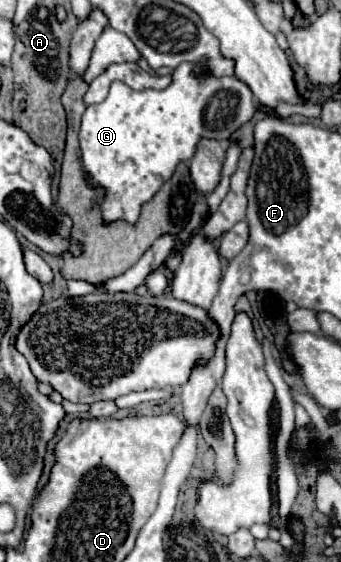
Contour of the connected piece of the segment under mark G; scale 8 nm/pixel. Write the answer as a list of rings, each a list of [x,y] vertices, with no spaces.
[[[181,63],[173,75],[167,89],[145,89],[133,91],[123,81],[113,81],[109,95],[99,105],[89,105],[83,113],[83,123],[79,131],[81,143],[81,167],[87,177],[87,185],[105,191],[103,203],[99,205],[101,219],[105,225],[113,221],[125,221],[135,225],[141,213],[141,205],[147,203],[161,185],[173,175],[179,163],[187,163],[193,157],[199,139],[227,141],[243,123],[247,123],[255,113],[253,93],[237,77],[193,77],[193,65]]]

